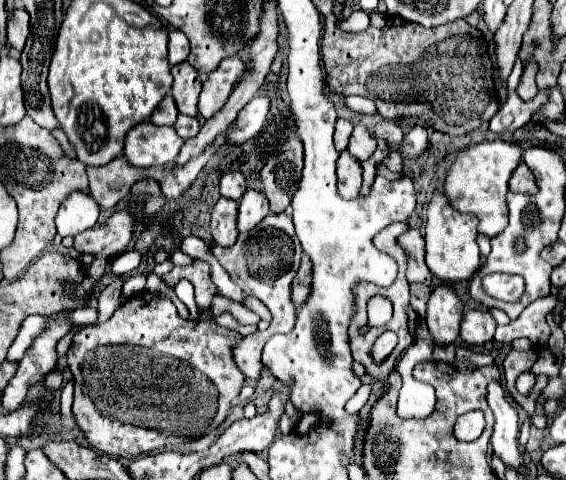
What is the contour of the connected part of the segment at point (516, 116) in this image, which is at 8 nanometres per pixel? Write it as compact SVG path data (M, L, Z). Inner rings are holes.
M519 52L511 74L507 78L507 100L501 104L501 108L497 110L497 114L495 114L495 116L491 118L491 122L489 122L489 130L491 130L491 132L503 134L505 130L515 132L515 130L523 128L523 126L531 120L531 114L547 100L547 90L539 90L539 94L537 94L533 100L529 100L529 102L525 102L525 100L521 100L521 98L517 96L515 90L520 82L522 73L523 64Z

